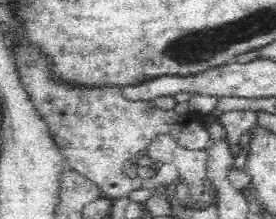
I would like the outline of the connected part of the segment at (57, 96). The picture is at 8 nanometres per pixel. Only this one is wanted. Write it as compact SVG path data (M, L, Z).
M22 49L17 56L16 69L23 82L28 99L53 136L57 151L67 166L88 177L102 187L106 195L114 198L128 197L135 190L168 186L180 182L177 175L171 175L175 169L162 166L162 172L152 179L132 180L123 174L124 163L146 151L158 134L168 134L178 141L181 147L205 150L209 142L209 133L201 126L203 115L190 111L184 115L176 114L173 109L154 107L149 101L132 102L127 100L119 88L106 90L72 89L52 83L44 71L44 63L38 61L38 55Z

